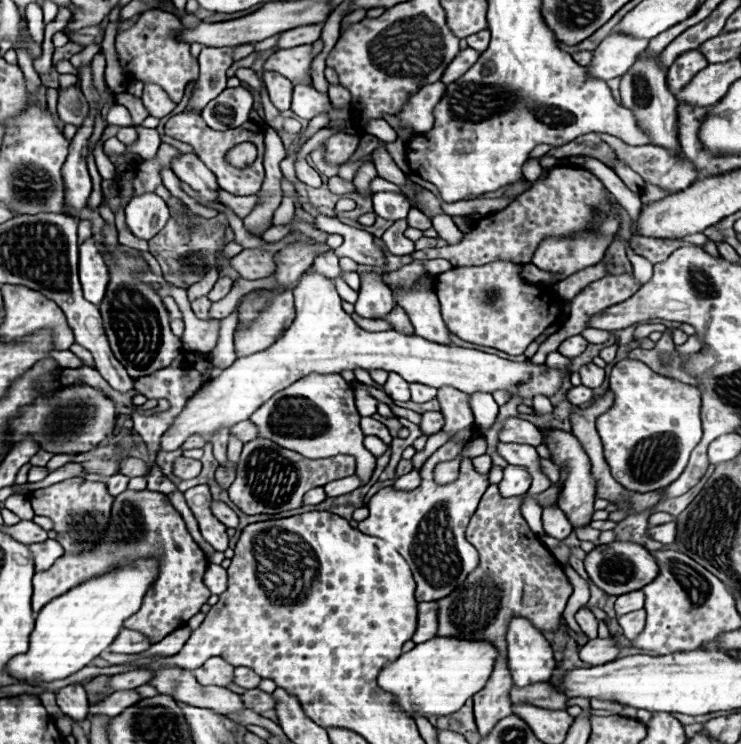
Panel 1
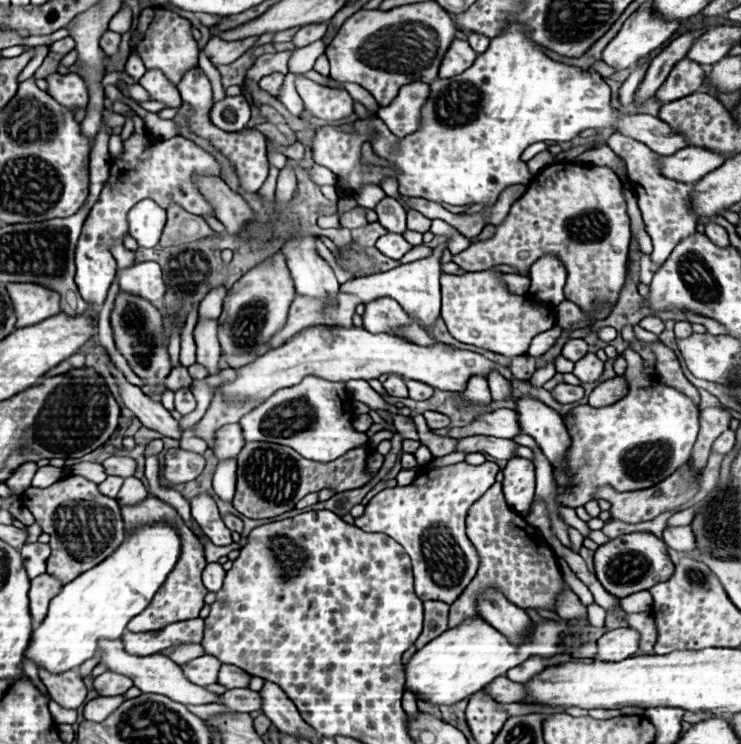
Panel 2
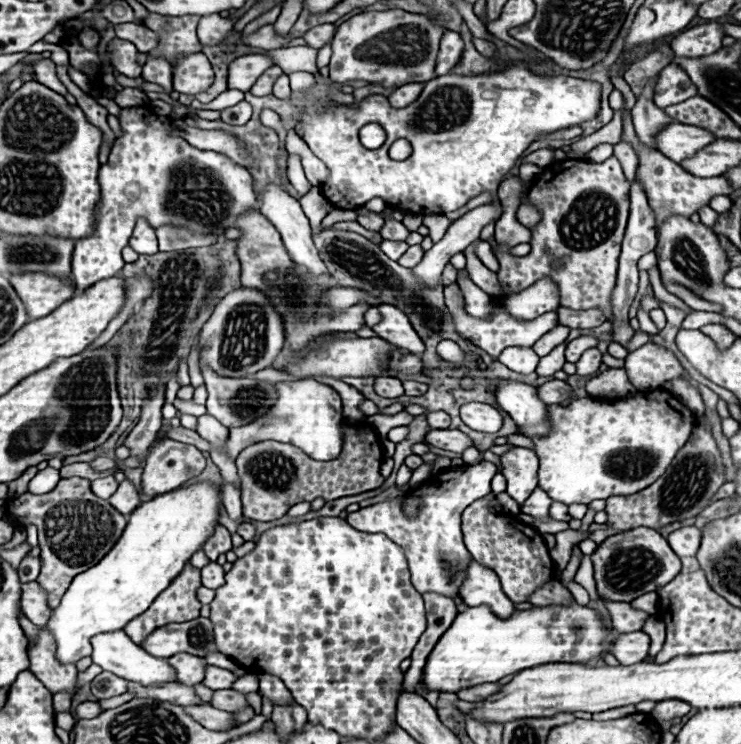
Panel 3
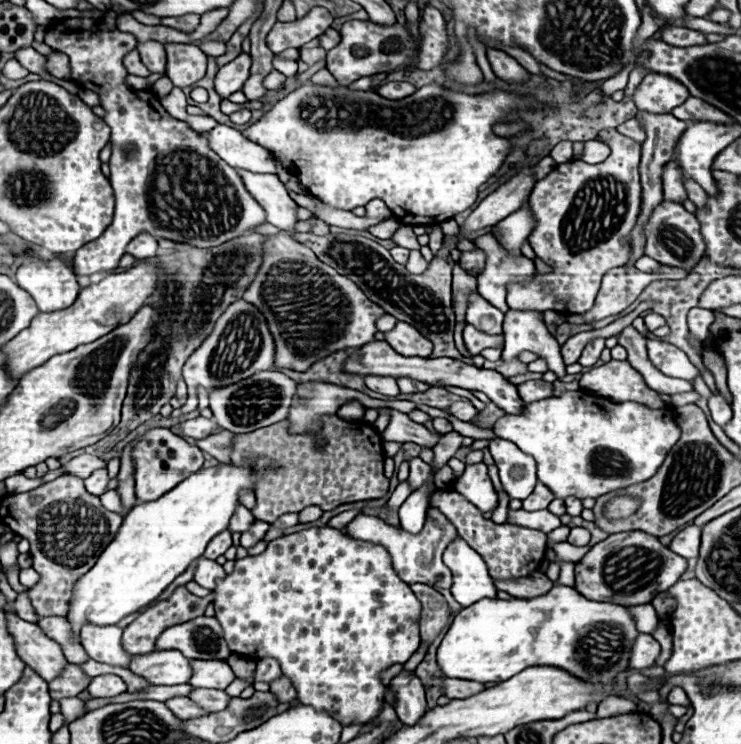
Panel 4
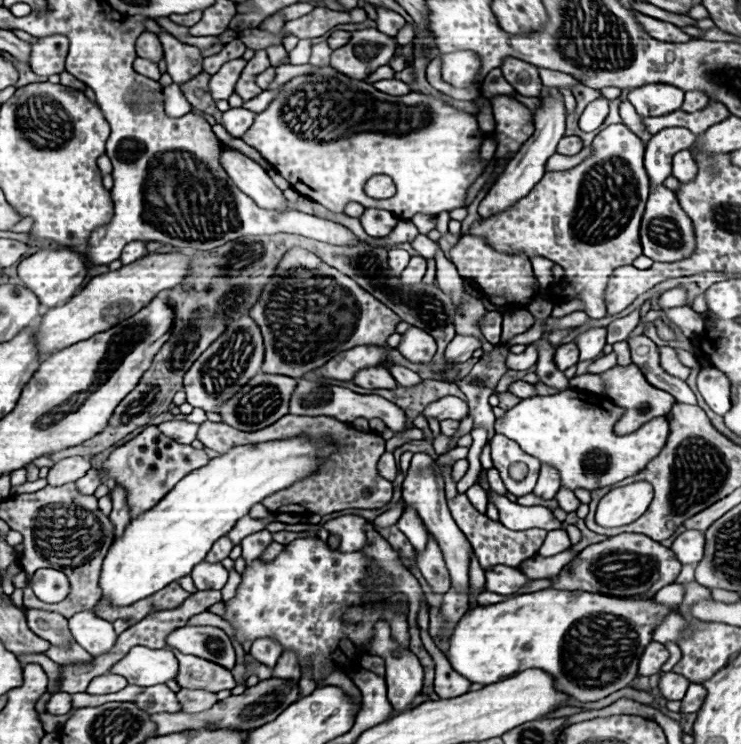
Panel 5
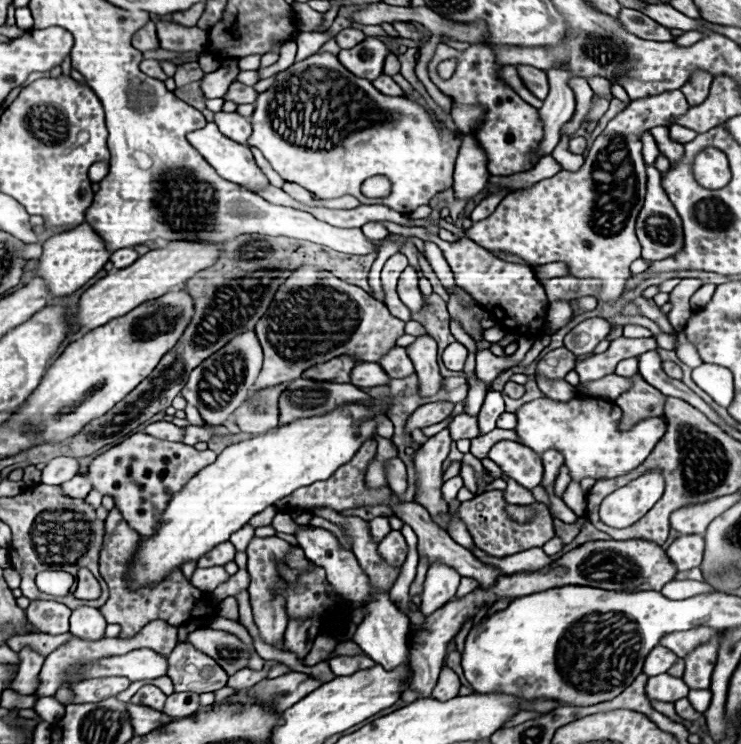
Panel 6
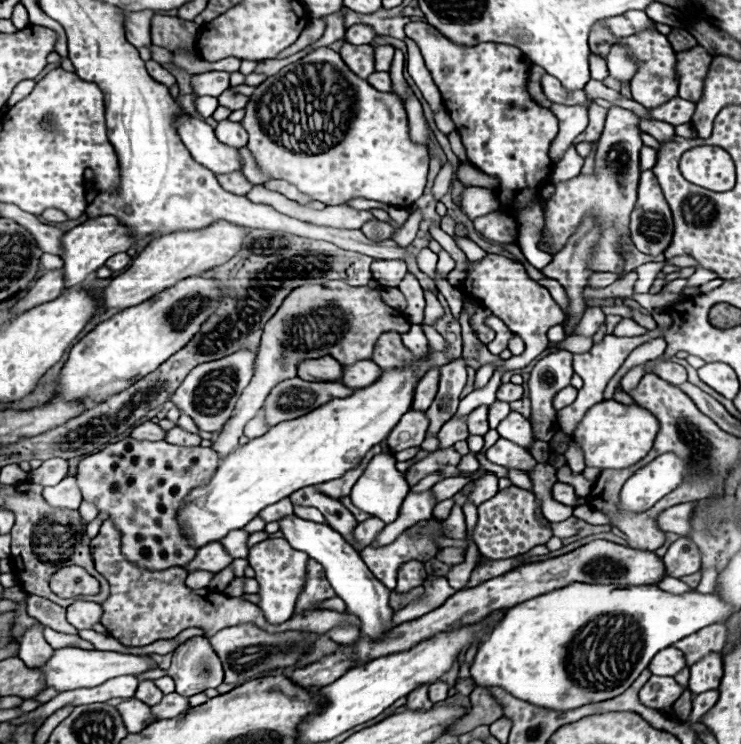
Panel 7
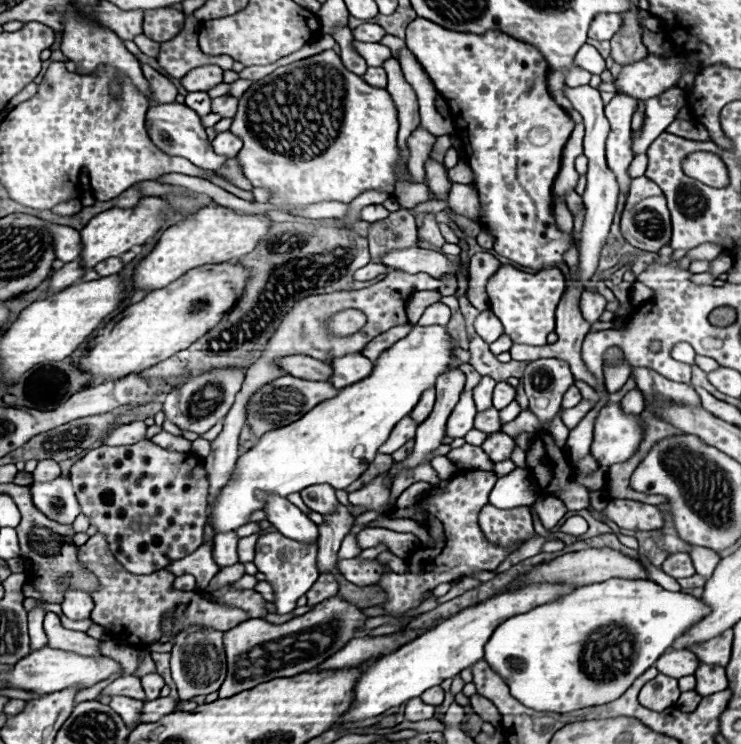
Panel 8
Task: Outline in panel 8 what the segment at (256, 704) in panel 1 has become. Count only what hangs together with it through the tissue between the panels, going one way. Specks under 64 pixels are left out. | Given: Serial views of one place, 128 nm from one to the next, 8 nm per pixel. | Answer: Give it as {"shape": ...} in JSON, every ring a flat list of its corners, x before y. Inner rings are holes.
{"shape":[[170,696,156,698,156,700,144,704,144,712,140,716,140,722,156,722,156,720,160,720,166,714,172,714,176,710,178,710,178,702,174,698,170,698]]}

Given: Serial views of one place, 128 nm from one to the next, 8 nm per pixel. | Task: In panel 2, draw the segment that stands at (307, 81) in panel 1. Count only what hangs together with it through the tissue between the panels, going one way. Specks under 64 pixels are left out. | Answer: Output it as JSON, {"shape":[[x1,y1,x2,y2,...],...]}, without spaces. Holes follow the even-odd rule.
{"shape":[[286,50,286,52,276,52,276,54,264,54,260,56,254,66,246,72,246,78,248,80,260,80,268,74,274,74,274,72,282,72,282,74,288,74,288,60,292,56,292,50]]}

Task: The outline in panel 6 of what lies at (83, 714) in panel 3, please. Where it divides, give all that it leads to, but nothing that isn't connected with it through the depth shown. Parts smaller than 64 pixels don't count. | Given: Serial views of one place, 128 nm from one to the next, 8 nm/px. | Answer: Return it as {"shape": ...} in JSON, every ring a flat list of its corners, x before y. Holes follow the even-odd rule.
{"shape":[[40,698,34,706,34,710,42,716,42,720,54,724,58,718,64,716,64,704,60,704,56,698]]}

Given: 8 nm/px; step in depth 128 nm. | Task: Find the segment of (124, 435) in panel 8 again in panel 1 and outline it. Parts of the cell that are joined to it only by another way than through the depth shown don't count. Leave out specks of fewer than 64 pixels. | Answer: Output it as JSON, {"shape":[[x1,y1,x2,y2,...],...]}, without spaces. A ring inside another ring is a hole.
{"shape":[[238,422,236,426,232,426,230,432,236,434,242,442,250,442,258,436,258,430,256,430,256,426,252,426,252,422]]}

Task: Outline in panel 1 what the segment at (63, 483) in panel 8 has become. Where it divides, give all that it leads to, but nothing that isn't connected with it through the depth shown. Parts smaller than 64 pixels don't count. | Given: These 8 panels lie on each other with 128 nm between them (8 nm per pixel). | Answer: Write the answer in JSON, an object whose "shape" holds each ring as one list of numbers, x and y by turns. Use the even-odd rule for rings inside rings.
{"shape":[[114,474,112,478,106,480,106,486,112,496,118,496,128,488,128,482,130,482,130,478,124,478,124,474]]}

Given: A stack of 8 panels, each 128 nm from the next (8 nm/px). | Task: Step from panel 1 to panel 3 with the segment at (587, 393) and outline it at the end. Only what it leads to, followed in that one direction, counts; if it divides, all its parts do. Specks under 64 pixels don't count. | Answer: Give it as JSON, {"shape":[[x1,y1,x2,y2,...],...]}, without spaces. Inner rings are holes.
{"shape":[[552,380,546,382,544,386,538,386,538,396,546,402,546,404,562,404,564,400,568,400,572,396,572,388,562,382,562,380]]}

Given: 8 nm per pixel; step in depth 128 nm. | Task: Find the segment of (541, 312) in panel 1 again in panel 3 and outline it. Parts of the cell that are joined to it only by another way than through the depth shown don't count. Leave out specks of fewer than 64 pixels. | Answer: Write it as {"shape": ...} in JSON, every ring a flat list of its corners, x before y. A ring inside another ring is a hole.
{"shape":[[456,282,444,286,444,300,446,300,446,308,448,308,450,316,452,316,452,324,454,324,456,334,460,334,464,340,470,340,474,346,482,348,492,358,498,358,502,354,502,350,508,348,508,346,530,348,540,336,544,336,546,332,550,332,552,328,558,326,558,314,556,312,546,312,546,314,542,314,540,318,534,318,534,320,516,320,504,310,504,302,502,300,500,302,492,302,494,310,490,312,488,320,474,318,474,316,470,316,466,312,466,302,464,302,462,290,460,290,460,286]]}

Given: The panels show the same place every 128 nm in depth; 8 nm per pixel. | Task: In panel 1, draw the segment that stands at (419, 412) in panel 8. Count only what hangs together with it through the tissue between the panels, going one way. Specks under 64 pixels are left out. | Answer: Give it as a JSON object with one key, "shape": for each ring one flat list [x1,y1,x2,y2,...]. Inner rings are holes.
{"shape":[[378,272,360,274,360,282,362,286,354,304,356,314,360,314,362,318,380,318,396,306,392,290,382,282,382,276]]}

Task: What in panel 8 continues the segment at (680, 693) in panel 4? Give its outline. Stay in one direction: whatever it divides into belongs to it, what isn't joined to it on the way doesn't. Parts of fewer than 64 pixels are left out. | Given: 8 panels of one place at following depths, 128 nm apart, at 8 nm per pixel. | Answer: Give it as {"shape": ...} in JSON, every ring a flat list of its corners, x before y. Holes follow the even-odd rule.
{"shape":[[658,674,654,680,644,684,644,688,638,694,638,702,642,706,648,706,650,710,664,710,672,706,680,696,678,680]]}

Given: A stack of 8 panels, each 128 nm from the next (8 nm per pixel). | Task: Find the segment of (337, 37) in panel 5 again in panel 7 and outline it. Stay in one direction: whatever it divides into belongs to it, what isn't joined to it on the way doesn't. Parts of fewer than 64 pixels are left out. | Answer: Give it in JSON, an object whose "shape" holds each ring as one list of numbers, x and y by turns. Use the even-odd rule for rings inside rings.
{"shape":[[354,24,354,26,350,26,346,30,344,40,350,42,350,44,354,44,354,46,360,46,360,44,370,44,374,40,374,36,376,34,374,34,374,30,370,26,366,26,366,24]]}

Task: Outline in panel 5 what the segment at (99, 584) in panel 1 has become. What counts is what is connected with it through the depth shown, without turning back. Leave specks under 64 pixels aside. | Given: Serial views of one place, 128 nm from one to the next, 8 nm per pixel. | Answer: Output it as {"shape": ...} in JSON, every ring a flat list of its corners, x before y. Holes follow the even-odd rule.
{"shape":[[288,438,288,440,274,440,274,442,262,442,262,444,250,444,250,446,236,446,228,454,212,458,208,466,194,470,186,478,182,478,164,498,158,502,152,510,132,518,132,522,126,526,124,534,112,542,108,548,108,554,102,562,100,570,100,588,102,598,100,602,108,602,110,606,132,606,138,600,144,600,164,586,176,582,182,576,188,576,192,572,192,566,202,562,212,548,212,544,226,536,232,526,248,514,248,510,262,502,268,494,274,494,276,490,284,490,286,486,306,478,316,470,320,464,320,458,326,454,332,454,334,448,328,446,328,442,310,442,304,438]]}

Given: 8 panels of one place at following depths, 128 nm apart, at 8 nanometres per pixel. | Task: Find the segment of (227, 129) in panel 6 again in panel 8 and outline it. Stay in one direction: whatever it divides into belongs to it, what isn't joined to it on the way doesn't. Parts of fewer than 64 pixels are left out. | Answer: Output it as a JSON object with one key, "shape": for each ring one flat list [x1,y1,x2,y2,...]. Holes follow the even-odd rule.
{"shape":[[226,130,226,132,216,134,212,146,218,154,224,154,226,158,234,158,242,148,242,140,238,136,234,136,230,130]]}

